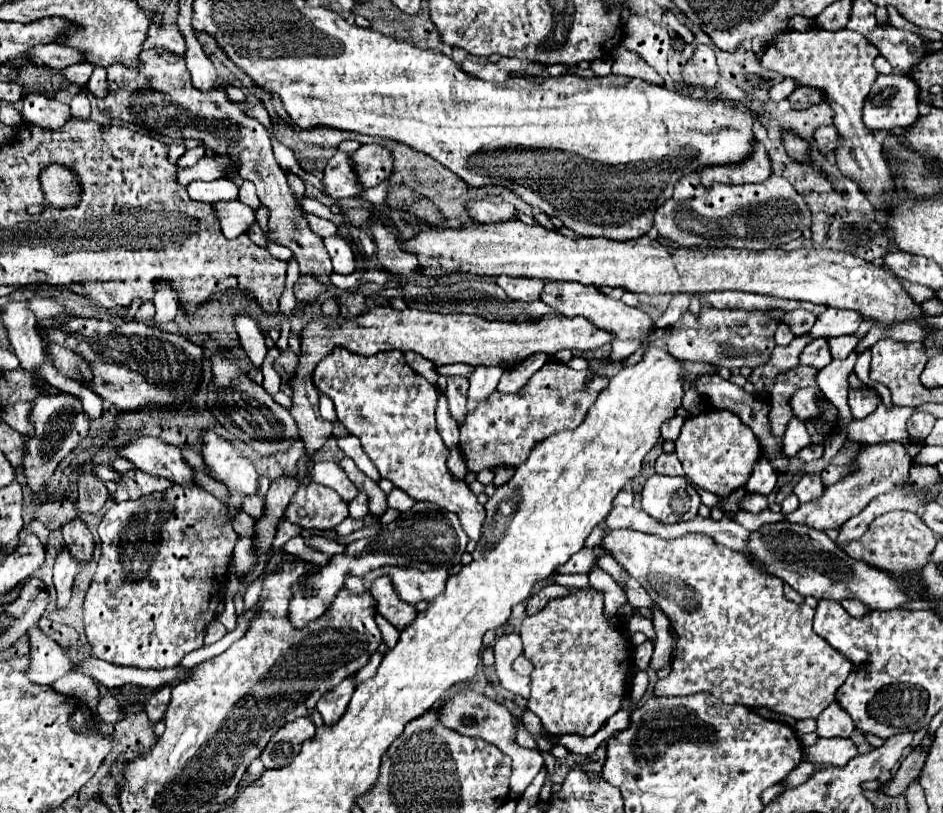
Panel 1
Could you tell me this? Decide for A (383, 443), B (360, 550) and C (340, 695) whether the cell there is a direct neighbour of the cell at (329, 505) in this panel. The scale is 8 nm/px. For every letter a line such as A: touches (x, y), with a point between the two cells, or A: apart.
A: apart
B: apart
C: apart

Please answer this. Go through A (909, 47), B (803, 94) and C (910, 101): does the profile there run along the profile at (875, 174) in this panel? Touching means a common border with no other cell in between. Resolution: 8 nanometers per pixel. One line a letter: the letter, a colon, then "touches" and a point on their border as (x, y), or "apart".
A: touches (872, 44)
B: touches (815, 87)
C: touches (862, 115)

